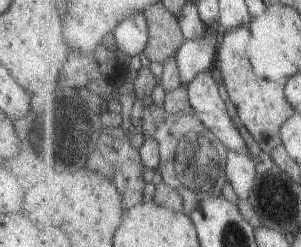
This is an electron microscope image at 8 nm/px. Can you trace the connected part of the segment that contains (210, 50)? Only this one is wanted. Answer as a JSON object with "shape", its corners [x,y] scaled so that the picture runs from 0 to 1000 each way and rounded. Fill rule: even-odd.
{"shape":[[[701,126],[674,162],[625,162],[591,211],[608,344],[631,348],[668,291],[704,283],[721,263],[728,146],[708,134]]]}

